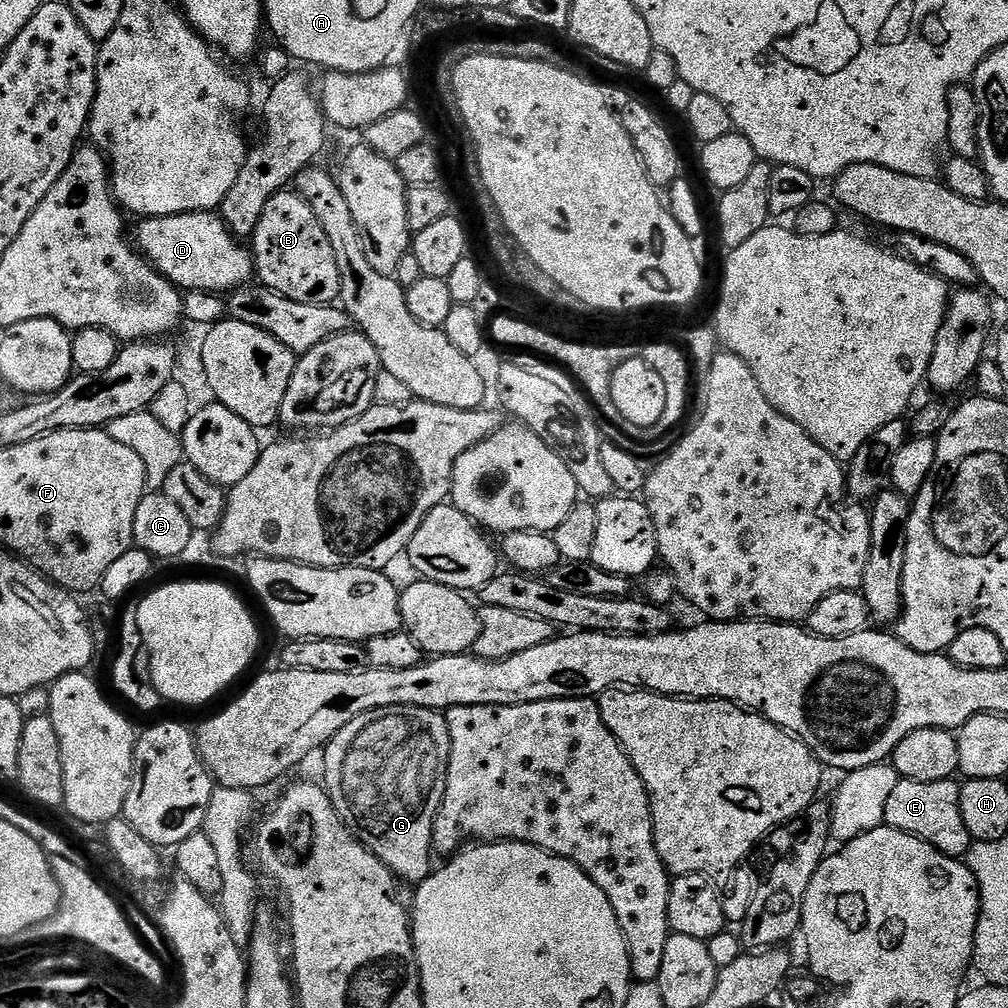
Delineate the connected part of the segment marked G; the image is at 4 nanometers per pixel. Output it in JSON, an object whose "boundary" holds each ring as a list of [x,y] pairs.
{"boundary":[[[413,704],[370,710],[369,712],[364,712],[358,718],[354,718],[346,726],[342,726],[342,730],[338,730],[335,738],[328,741],[322,755],[324,755],[322,787],[327,792],[336,815],[340,816],[345,826],[392,871],[397,881],[404,882],[404,880],[409,880],[412,886],[420,885],[434,871],[434,863],[432,864],[432,860],[434,861],[432,831],[436,821],[436,812],[442,806],[442,798],[446,794],[446,774],[448,773],[448,763],[450,762],[450,734],[448,733],[447,719],[435,708],[419,708]]]}

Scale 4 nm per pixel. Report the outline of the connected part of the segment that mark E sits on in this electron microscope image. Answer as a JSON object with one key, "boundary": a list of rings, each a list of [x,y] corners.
{"boundary":[[[901,778],[886,801],[884,824],[902,830],[953,858],[967,857],[974,843],[970,830],[966,830],[966,822],[962,822],[960,784],[955,779],[914,782]]]}

